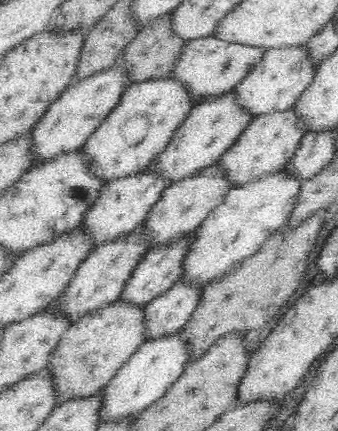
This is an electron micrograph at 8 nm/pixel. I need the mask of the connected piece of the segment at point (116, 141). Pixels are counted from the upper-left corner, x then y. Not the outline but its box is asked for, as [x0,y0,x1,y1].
[79,76,193,182]

